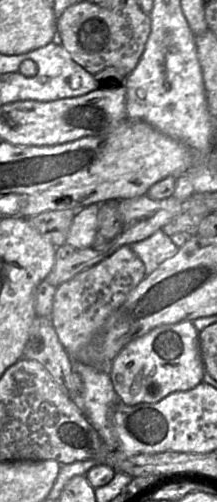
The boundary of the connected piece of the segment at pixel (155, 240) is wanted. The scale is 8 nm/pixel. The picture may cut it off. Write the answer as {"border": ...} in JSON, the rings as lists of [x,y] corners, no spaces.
{"border":[[[162,229],[140,242],[131,244],[130,247],[143,262],[146,276],[154,272],[161,263],[173,257],[178,251],[178,247]]]}

